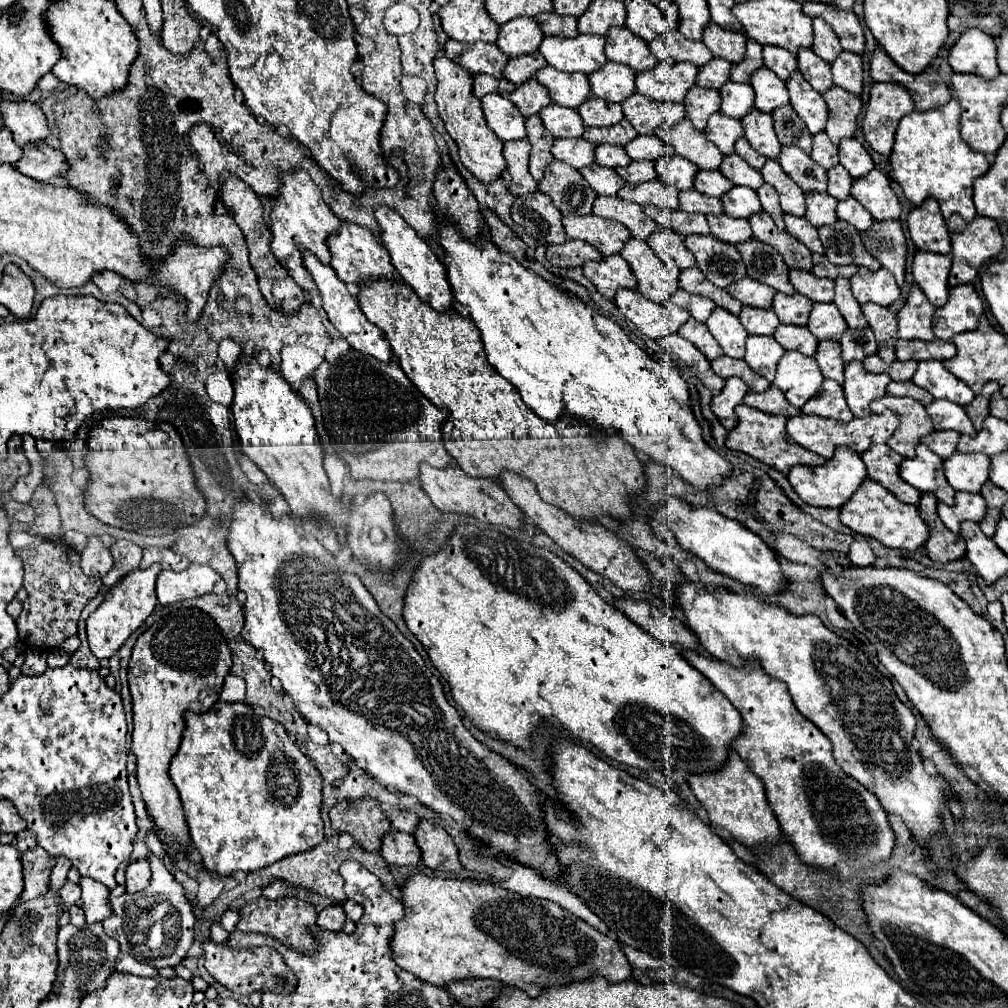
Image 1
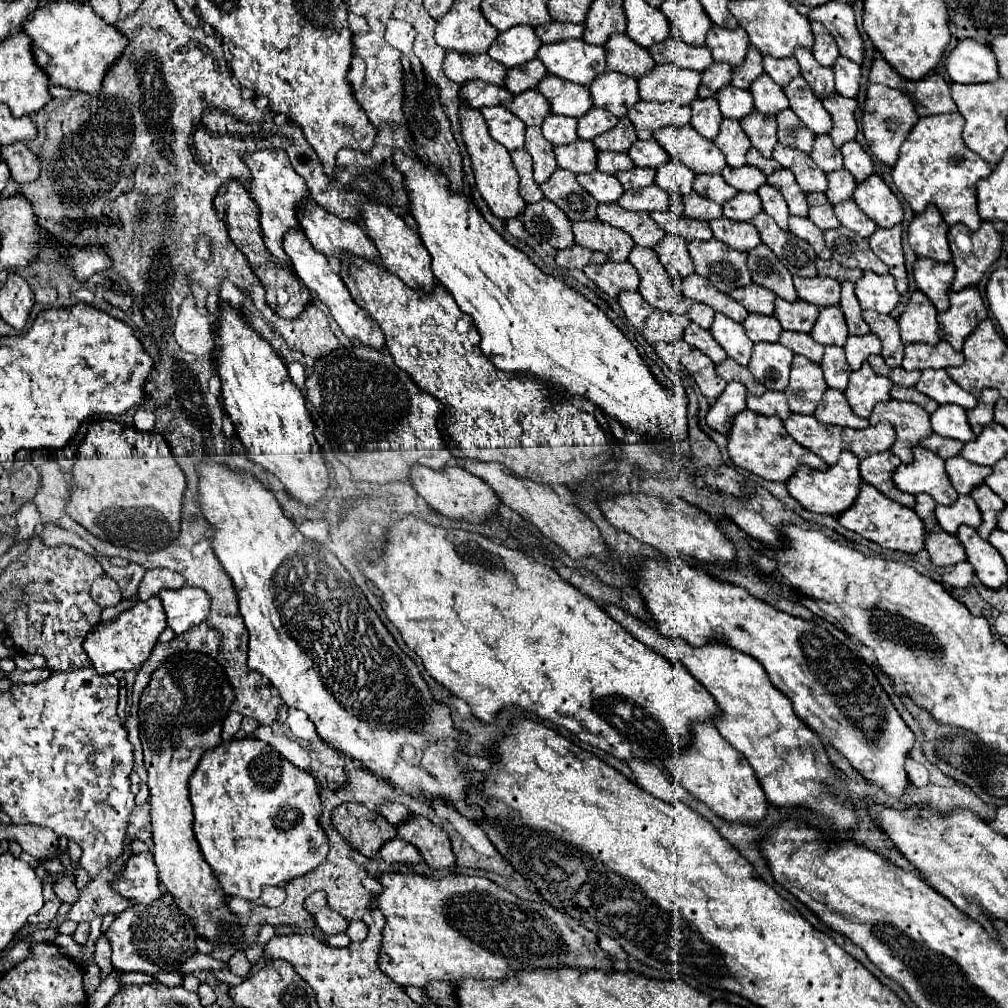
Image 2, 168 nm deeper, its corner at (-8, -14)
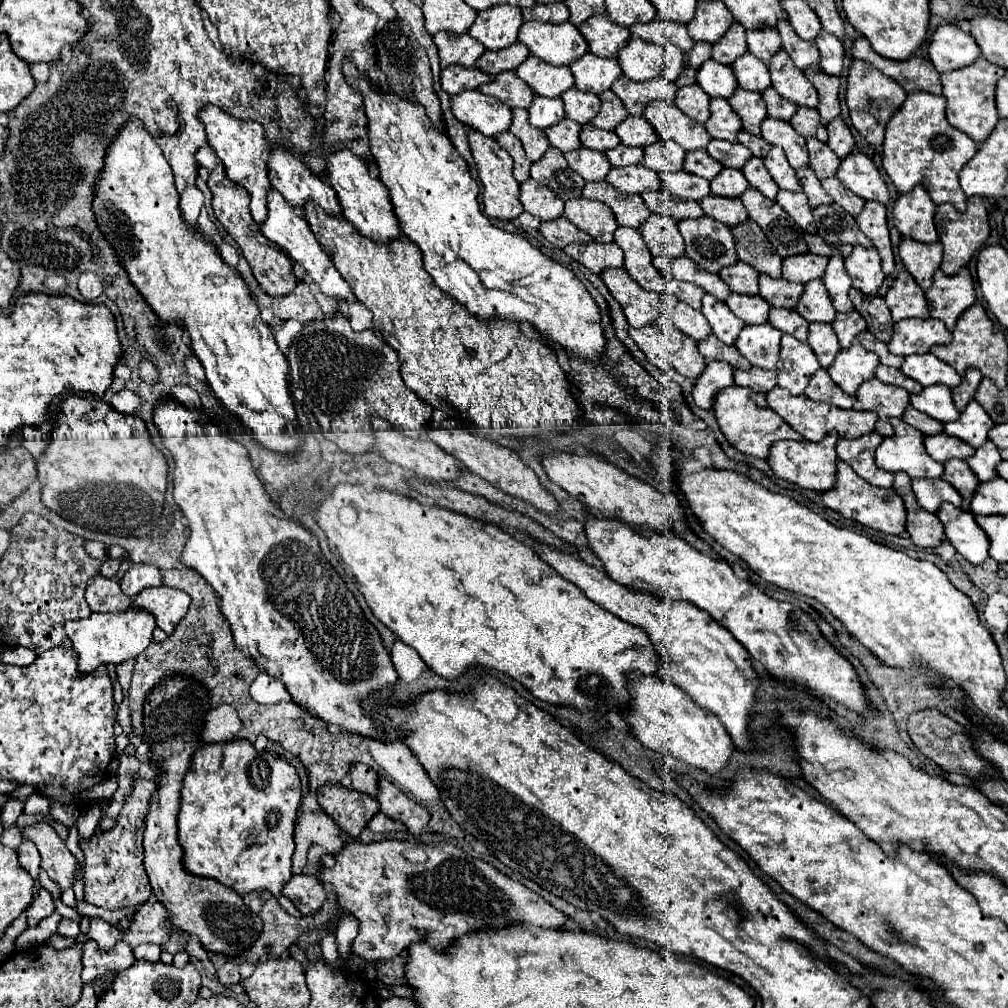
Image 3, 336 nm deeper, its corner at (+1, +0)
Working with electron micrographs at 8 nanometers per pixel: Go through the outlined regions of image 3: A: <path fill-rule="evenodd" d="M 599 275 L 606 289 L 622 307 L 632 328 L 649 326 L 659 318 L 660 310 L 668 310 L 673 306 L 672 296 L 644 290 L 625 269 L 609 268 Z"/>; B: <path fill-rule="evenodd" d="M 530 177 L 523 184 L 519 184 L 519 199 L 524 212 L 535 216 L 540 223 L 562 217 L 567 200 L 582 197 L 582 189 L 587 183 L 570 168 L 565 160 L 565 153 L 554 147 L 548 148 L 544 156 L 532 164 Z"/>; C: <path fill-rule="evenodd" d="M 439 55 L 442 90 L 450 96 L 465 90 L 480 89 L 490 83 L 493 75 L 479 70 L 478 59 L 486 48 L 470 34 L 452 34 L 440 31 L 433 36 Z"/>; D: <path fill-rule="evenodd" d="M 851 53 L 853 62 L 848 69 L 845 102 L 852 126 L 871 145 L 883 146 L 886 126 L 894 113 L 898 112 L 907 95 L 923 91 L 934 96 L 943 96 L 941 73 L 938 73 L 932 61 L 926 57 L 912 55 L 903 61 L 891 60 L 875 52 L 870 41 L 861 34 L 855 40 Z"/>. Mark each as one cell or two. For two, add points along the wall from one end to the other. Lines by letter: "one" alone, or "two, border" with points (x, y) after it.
A: one
B: two, border (531, 177), (549, 187), (565, 202)
C: two, border (476, 67), (451, 64), (441, 69)
D: two, border (853, 59), (861, 59), (891, 77), (907, 94)

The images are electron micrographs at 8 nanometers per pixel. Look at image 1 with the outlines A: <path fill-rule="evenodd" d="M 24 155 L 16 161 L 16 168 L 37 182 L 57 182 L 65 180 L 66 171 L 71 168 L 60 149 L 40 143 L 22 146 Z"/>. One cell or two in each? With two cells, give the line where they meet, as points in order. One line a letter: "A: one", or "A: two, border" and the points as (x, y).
A: one

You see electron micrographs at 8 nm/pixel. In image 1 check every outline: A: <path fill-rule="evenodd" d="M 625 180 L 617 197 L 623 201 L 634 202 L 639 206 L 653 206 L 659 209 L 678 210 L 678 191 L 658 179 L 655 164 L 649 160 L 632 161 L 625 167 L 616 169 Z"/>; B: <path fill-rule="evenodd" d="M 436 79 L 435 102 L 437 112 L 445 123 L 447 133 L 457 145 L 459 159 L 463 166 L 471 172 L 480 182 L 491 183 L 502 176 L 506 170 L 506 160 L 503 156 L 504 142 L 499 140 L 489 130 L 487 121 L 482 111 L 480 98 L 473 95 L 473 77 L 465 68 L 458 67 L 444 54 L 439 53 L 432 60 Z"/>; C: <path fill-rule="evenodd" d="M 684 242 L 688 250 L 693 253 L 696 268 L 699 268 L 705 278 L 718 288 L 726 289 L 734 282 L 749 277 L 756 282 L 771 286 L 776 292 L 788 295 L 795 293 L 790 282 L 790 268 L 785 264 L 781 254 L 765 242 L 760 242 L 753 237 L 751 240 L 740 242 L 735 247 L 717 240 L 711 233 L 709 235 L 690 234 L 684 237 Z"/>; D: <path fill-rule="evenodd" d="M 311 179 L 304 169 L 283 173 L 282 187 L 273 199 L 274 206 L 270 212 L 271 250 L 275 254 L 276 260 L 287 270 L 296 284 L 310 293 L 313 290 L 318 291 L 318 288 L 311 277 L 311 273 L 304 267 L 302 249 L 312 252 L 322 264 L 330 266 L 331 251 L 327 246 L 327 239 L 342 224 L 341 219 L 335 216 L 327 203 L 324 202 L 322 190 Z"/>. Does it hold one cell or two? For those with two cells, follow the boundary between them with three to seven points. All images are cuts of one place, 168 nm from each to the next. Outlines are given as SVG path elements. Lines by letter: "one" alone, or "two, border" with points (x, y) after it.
A: two, border (657, 179), (638, 183), (626, 183)
B: one
C: two, border (736, 247), (745, 266), (746, 276)
D: one

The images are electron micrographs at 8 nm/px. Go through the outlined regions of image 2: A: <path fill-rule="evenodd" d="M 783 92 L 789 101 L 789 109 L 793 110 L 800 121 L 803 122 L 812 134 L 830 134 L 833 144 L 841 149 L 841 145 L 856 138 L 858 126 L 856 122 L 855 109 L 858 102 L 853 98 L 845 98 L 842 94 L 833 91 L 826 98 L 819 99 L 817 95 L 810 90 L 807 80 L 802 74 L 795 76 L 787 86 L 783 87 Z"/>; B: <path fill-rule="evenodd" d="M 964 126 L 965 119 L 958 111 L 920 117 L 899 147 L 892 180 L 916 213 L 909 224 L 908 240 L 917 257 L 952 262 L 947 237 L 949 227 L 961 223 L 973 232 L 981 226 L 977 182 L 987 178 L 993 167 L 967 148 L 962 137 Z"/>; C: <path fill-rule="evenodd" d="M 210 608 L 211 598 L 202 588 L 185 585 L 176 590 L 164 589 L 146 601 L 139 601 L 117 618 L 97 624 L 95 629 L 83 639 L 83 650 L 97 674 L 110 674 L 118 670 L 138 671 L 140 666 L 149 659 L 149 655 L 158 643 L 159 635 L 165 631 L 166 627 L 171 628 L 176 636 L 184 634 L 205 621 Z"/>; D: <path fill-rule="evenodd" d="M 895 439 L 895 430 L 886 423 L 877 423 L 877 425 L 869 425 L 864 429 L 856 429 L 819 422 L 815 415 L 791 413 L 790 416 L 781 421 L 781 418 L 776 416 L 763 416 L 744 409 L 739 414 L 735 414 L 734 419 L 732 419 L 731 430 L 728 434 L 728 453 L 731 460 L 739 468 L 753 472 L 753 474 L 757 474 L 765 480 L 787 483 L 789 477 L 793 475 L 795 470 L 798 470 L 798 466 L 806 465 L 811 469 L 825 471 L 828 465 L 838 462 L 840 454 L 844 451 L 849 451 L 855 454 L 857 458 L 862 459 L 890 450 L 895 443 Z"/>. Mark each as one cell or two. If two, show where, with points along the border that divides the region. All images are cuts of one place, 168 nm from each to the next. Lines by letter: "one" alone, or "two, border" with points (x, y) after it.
A: two, border (822, 99), (821, 103), (832, 122), (830, 133)
B: two, border (916, 214), (929, 204), (933, 204), (938, 209), (942, 219), (949, 226)
C: two, border (158, 595), (163, 611), (167, 626)
D: two, border (782, 421), (784, 429), (797, 442), (816, 453), (827, 465)

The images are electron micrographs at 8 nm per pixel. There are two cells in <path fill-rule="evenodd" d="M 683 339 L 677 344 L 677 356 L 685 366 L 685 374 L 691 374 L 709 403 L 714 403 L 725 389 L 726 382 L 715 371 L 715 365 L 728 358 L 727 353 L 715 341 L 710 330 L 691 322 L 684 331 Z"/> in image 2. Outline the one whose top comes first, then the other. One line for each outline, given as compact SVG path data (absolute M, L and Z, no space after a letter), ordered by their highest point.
M693 321L685 328L684 341L686 344L690 344L690 346L703 352L708 358L711 358L715 365L723 362L725 358L728 358L727 353L725 353L721 345L715 341L710 330L701 328L701 326L698 326L698 324Z
M683 342L677 344L677 356L685 366L685 374L691 374L691 382L696 383L709 403L714 403L725 389L726 382L715 371L715 363L700 350Z

